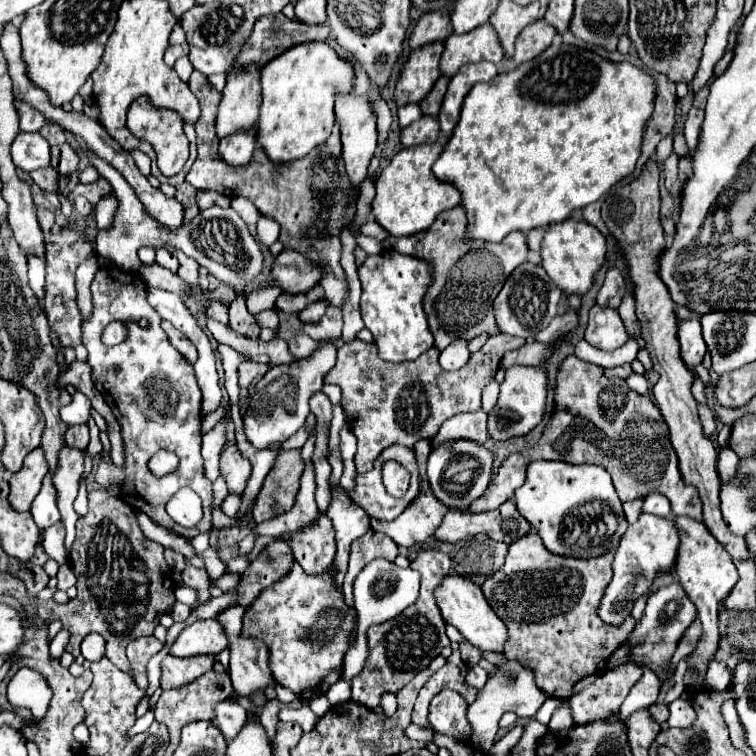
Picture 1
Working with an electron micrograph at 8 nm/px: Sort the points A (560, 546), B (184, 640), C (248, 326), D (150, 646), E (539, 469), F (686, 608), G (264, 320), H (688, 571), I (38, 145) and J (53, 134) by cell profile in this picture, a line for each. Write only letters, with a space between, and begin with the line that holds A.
A E
B
C
D
F
G
H
I
J

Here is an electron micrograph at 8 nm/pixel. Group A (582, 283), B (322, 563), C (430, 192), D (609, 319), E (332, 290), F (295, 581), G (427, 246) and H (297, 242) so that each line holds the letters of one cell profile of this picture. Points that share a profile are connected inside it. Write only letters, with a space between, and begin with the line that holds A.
A
B
C
D
E H
F
G

